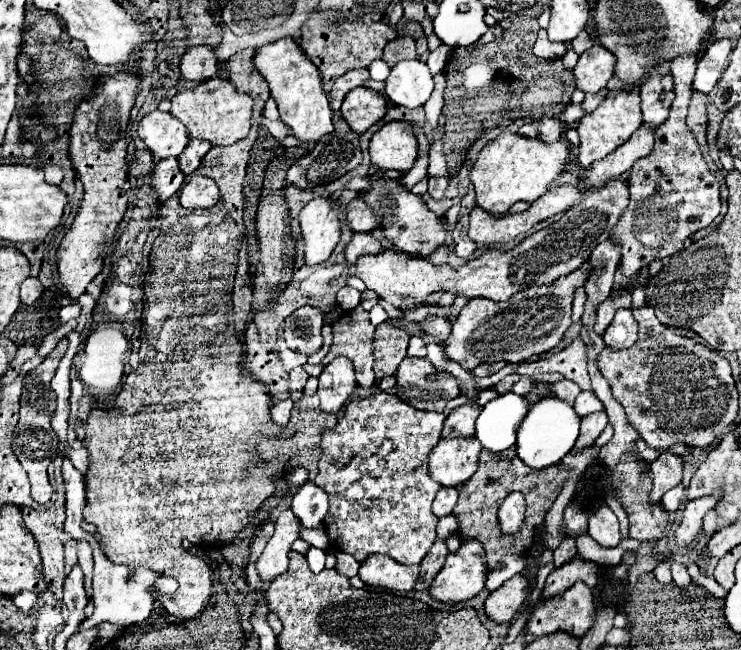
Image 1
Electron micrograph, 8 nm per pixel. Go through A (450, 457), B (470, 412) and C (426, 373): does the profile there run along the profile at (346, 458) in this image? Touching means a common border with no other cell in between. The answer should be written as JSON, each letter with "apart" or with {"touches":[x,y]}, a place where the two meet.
{"A":{"touches":[428,466]},"B":{"touches":[442,427]},"C":{"touches":[415,407]}}

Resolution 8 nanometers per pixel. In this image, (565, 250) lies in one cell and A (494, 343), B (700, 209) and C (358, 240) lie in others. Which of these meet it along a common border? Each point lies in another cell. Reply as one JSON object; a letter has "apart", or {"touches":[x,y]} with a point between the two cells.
{"A":{"touches":[529,286]},"B":{"touches":[623,211]},"C":{"touches":[366,254]}}

